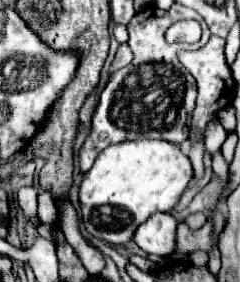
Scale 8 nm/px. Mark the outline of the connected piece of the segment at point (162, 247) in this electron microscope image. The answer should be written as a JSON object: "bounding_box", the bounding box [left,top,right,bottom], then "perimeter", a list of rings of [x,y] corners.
{"bounding_box":[135,214,177,256],"perimeter":[[[153,214],[141,228],[135,232],[135,242],[147,254],[171,256],[177,248],[177,226],[173,214]]]}

